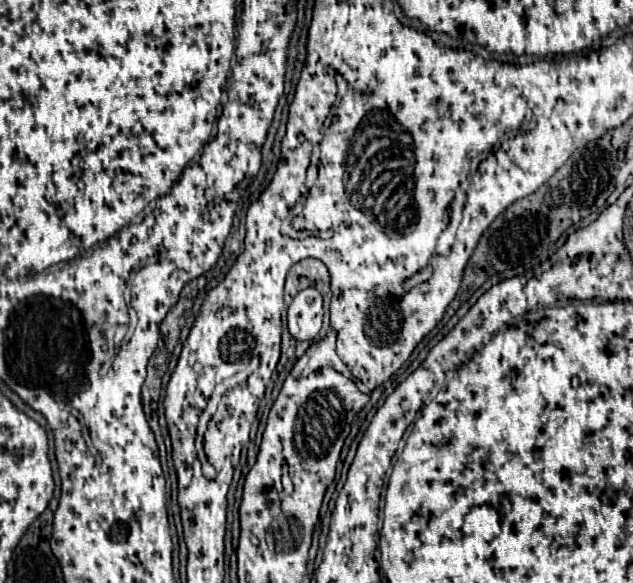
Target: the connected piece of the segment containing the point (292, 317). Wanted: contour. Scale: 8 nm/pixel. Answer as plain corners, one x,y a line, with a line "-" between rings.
315,288
301,290
289,310
287,310
287,326
295,340
313,340
321,330
323,320
323,300

